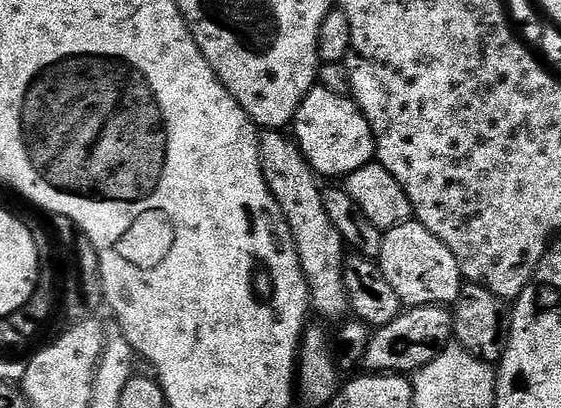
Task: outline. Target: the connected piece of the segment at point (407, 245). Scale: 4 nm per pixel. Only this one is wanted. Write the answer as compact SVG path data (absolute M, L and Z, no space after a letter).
M410 221L395 225L380 238L381 272L383 277L387 277L391 289L399 293L406 308L452 305L457 302L463 286L459 261L455 261L451 249L447 249L447 245L439 241L439 237L432 235L422 223Z

